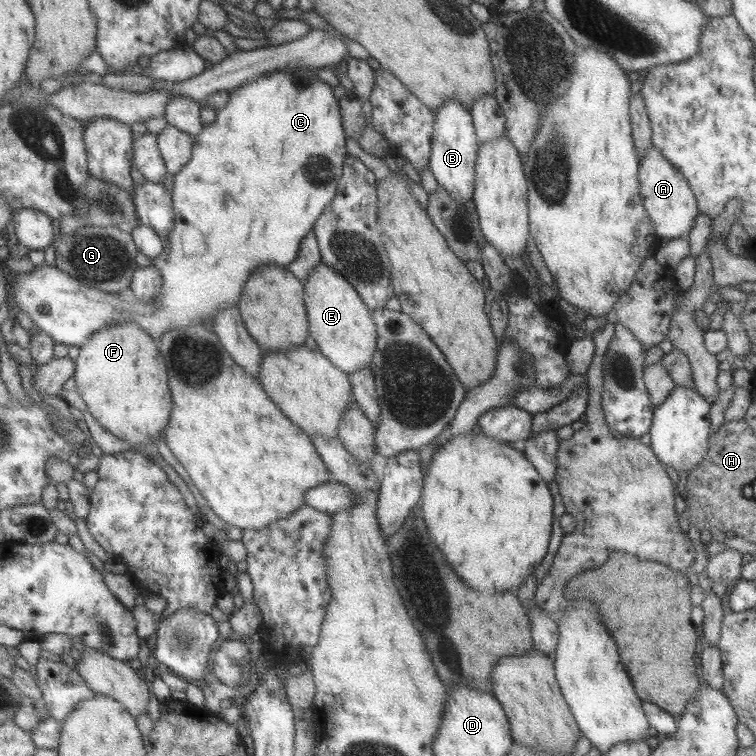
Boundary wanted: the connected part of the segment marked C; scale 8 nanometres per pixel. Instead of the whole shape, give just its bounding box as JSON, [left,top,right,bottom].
[8,66,345,347]

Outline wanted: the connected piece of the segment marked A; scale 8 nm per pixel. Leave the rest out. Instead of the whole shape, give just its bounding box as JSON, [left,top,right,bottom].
[638,145,699,240]

